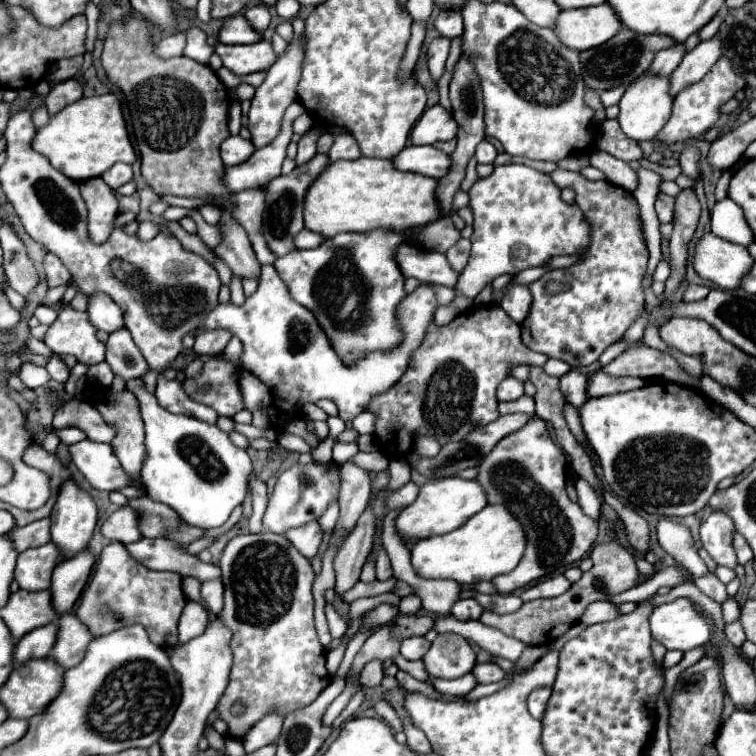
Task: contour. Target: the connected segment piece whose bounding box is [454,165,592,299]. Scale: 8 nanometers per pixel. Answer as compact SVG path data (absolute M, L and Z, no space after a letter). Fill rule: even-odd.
M526 165L494 167L490 177L470 189L470 207L474 211L472 255L454 287L468 299L476 299L500 275L518 275L528 267L546 265L556 255L582 253L592 239L580 207L562 201L560 187L550 175Z

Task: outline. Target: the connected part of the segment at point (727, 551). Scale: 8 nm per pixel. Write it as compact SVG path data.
M722 511L710 513L710 517L700 527L702 547L712 555L712 559L718 565L724 565L730 569L738 565L736 553L732 547L732 537L734 537L734 525L730 517Z

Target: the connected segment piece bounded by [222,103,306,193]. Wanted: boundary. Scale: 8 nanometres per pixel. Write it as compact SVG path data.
M292 103L284 115L280 135L266 147L256 149L252 157L240 165L232 165L224 169L222 181L224 185L238 193L250 187L266 187L274 177L280 175L282 161L286 157L286 147L292 139L292 121L302 115L306 109L300 103Z

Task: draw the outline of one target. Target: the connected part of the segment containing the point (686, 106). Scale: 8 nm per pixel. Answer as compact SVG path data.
M720 57L714 67L710 69L710 73L694 83L692 87L684 89L676 99L674 99L674 107L672 107L672 115L670 115L670 121L664 125L664 129L658 133L658 139L660 141L666 141L666 143L684 143L688 139L694 139L698 135L702 135L706 129L710 129L716 119L720 117L720 111L718 107L726 101L730 101L738 91L742 91L746 87L744 79L734 71L732 63L726 59L726 57Z

